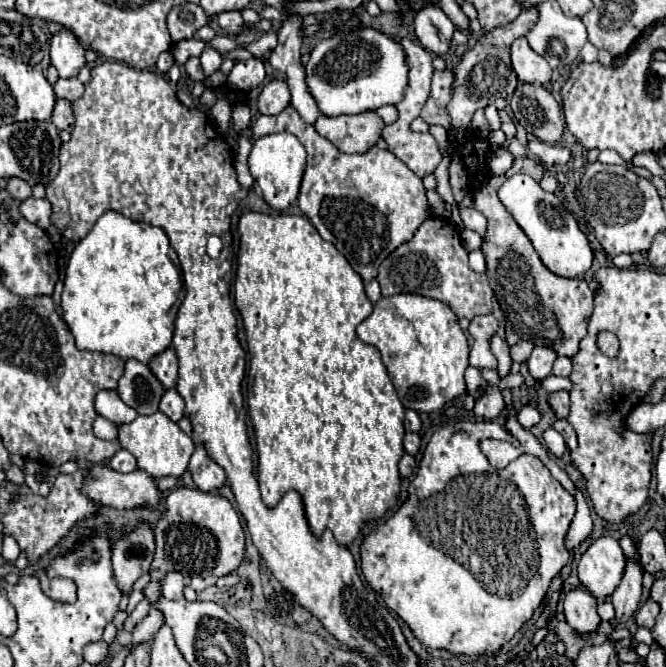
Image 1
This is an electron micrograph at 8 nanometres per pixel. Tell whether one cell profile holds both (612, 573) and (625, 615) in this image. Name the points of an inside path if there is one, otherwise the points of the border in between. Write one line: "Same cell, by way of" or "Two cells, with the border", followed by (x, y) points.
Two cells, with the border (610, 598), (611, 595), (616, 591), (616, 588), (620, 585), (620, 582), (624, 577), (627, 559)

